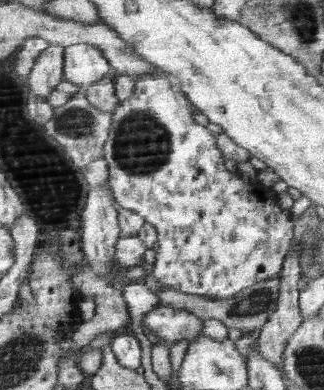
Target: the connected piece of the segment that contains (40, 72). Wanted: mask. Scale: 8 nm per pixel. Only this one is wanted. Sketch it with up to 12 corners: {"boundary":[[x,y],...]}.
{"boundary":[[64,45],[42,51],[30,73],[30,93],[48,102],[65,80]]}

